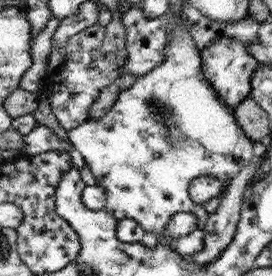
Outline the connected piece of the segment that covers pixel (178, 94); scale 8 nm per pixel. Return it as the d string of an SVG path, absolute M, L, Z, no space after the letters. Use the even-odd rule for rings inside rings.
M186 17L178 19L166 41L166 59L155 69L138 77L129 89L120 90L112 108L101 118L82 122L68 132L74 148L80 152L96 178L96 184L106 193L104 210L121 221L124 218L136 219L145 233L154 233L158 243L168 245L181 255L198 254L205 249L205 225L209 211L190 198L189 188L195 178L209 176L227 183L242 168L250 164L254 156L254 142L242 130L237 116L233 113L213 84L205 78L204 63L194 37L186 29ZM188 212L196 218L193 231L186 235L166 238L170 220L178 213Z

